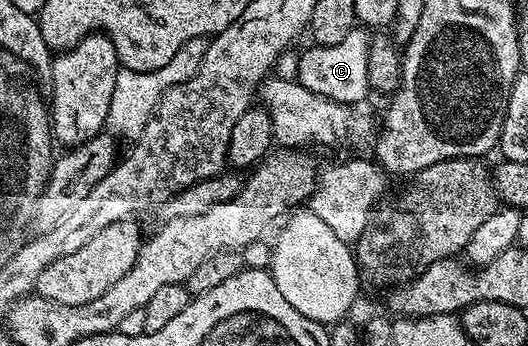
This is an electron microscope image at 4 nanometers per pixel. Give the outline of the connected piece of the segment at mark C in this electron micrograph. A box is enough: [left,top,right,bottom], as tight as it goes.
[295,28,370,106]

